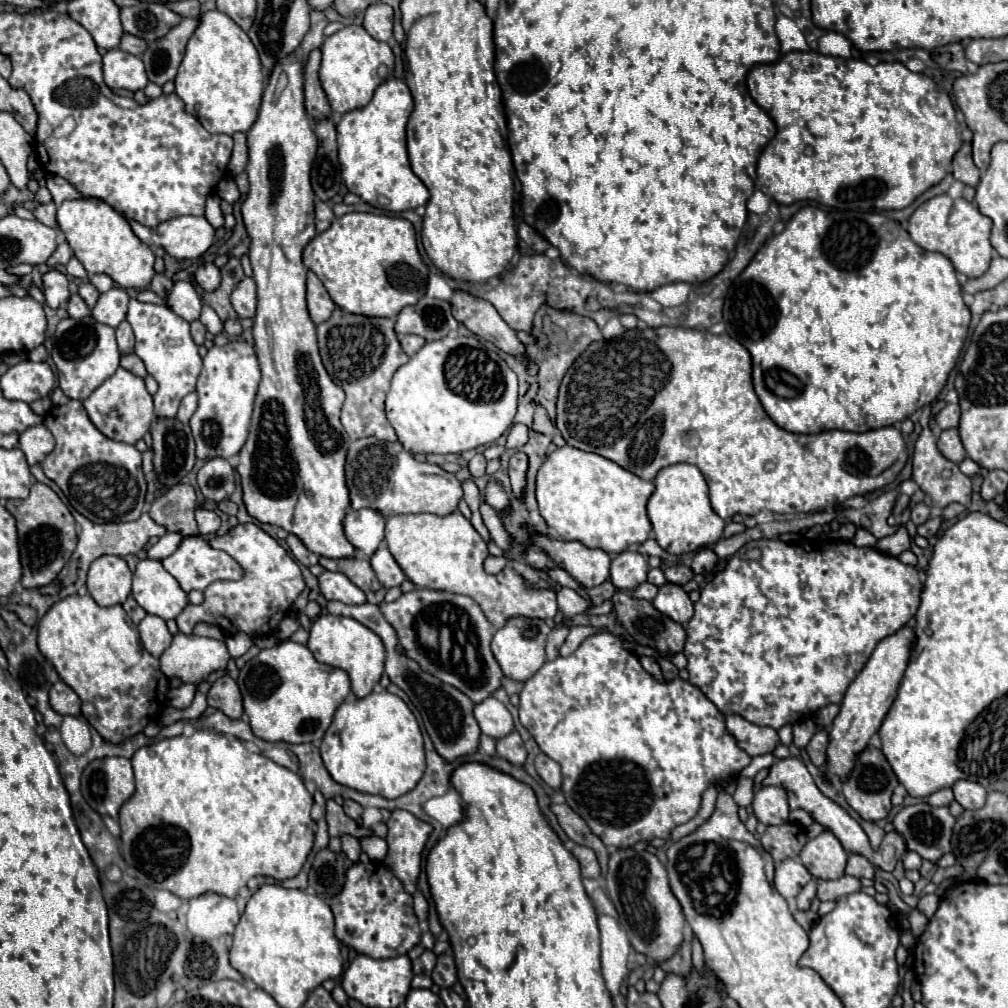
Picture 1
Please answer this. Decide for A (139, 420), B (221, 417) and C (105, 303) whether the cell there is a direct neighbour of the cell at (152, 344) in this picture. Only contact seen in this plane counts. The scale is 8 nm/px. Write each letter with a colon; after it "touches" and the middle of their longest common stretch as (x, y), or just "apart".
A: touches (153, 406)
B: touches (199, 372)
C: touches (127, 308)

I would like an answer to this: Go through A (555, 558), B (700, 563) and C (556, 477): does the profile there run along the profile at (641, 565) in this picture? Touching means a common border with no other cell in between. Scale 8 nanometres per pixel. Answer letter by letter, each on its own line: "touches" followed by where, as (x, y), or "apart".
A: touches (610, 566)
B: apart
C: touches (622, 551)

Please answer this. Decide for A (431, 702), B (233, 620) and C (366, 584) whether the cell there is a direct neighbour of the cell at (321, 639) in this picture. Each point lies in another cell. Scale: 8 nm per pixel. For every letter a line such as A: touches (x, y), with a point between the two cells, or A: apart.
A: touches (365, 627)
B: apart
C: apart

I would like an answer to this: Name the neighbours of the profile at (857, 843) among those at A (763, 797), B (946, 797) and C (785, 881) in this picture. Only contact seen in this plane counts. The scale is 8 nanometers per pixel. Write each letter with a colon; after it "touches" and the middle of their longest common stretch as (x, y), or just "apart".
A: touches (776, 785)
B: apart
C: apart

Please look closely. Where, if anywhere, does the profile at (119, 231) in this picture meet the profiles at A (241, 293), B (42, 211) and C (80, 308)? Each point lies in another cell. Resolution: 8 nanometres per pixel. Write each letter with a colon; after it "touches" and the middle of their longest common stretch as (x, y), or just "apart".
A: apart
B: touches (56, 218)
C: apart

